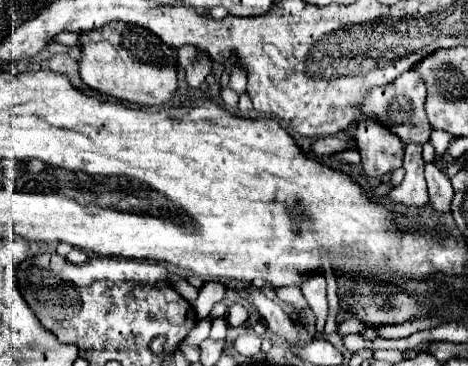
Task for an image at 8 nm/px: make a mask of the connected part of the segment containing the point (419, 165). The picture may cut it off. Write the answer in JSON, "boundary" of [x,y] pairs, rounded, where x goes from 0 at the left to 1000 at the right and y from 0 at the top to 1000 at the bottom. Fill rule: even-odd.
{"boundary":[[[870,393],[865,399],[865,486],[853,508],[835,514],[827,541],[865,557],[865,563],[912,563],[917,536],[912,536],[912,497],[904,481],[904,426],[900,426],[900,399],[895,393]]]}

